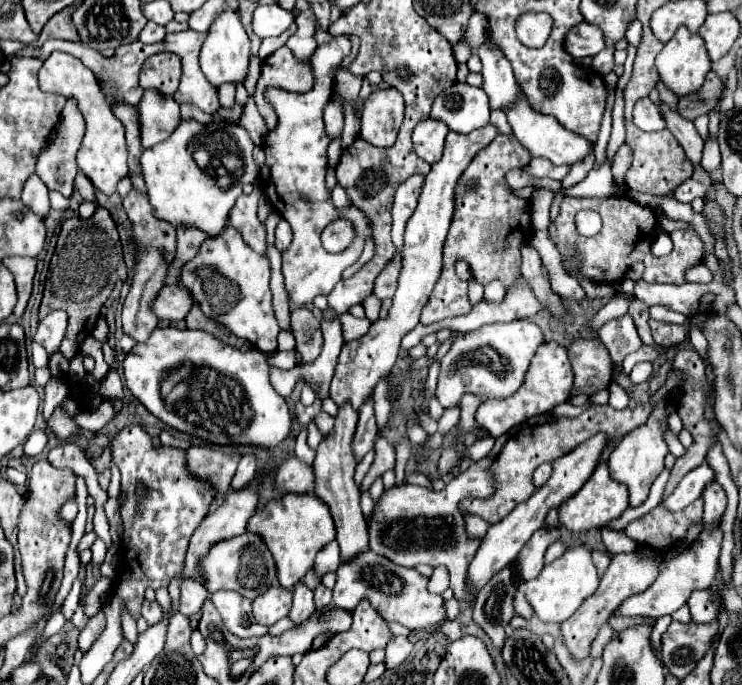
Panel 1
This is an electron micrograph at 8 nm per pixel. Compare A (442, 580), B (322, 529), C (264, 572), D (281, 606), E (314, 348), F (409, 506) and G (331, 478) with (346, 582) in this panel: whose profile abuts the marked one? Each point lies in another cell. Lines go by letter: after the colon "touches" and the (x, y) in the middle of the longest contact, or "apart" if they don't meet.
A: touches (430, 589)
B: apart
C: apart
D: apart
E: apart
F: touches (390, 560)
G: touches (355, 556)

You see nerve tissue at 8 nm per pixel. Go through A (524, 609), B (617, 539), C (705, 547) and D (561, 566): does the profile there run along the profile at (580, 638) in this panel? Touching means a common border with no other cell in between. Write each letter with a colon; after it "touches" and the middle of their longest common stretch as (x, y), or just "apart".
A: apart
B: touches (622, 553)
C: touches (640, 592)
D: touches (582, 601)

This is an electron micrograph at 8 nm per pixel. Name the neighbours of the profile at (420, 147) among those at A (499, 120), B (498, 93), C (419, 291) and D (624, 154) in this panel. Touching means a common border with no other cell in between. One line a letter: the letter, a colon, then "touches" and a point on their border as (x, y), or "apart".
A: apart
B: apart
C: touches (443, 148)
D: apart

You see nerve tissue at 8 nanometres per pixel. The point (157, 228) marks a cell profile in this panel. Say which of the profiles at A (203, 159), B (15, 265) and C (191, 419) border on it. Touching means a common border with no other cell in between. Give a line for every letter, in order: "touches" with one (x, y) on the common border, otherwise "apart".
A: touches (156, 215)
B: apart
C: touches (148, 337)

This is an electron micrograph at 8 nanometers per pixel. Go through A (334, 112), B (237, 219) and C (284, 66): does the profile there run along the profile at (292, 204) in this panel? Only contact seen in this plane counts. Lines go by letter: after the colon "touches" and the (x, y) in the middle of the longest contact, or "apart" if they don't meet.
A: touches (323, 118)
B: touches (262, 187)
C: touches (287, 91)

